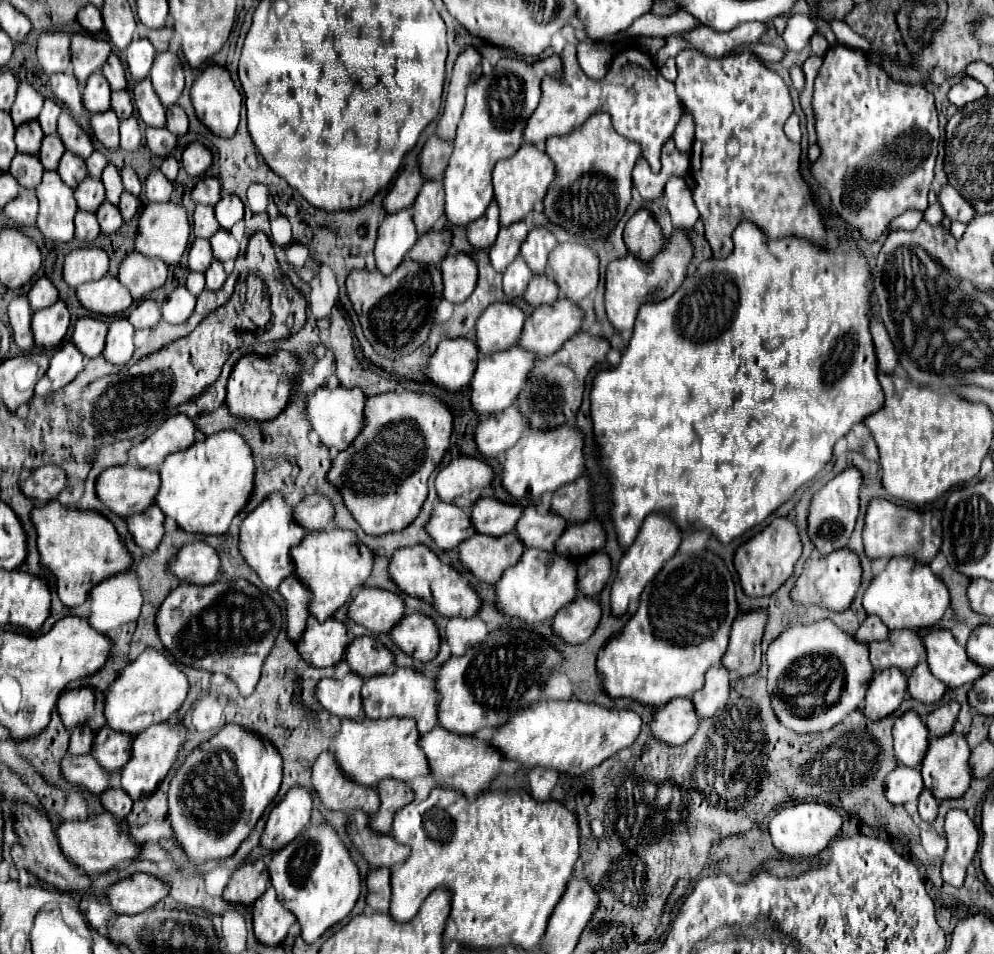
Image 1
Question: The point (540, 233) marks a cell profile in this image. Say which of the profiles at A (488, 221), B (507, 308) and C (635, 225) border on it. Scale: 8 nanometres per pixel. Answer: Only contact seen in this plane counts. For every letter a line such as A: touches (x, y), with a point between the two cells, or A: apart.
A: apart
B: apart
C: apart

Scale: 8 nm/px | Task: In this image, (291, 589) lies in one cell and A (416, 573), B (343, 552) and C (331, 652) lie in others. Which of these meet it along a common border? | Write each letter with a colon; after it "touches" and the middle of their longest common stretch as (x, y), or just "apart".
A: apart
B: touches (309, 591)
C: touches (304, 629)

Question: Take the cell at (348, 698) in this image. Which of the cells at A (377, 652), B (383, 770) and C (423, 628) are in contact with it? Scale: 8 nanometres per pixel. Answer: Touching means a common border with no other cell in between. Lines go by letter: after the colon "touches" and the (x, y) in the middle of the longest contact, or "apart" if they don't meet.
A: touches (357, 674)
B: touches (352, 718)
C: apart

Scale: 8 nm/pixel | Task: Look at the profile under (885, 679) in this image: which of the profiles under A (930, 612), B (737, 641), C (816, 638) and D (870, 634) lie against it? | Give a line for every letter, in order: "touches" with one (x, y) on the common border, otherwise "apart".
A: apart
B: apart
C: touches (866, 690)
D: apart

